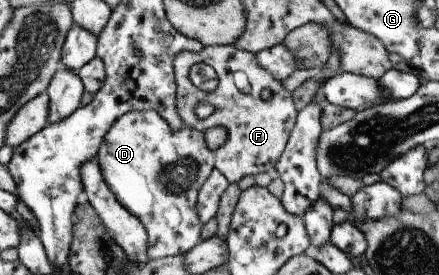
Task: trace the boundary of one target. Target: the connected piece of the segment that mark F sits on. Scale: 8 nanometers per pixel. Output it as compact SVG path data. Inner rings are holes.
M234 44L225 46L203 46L199 52L184 50L177 53L173 59L173 68L177 85L177 108L179 116L185 125L199 132L205 132L214 126L226 128L227 139L224 144L215 151L214 167L219 169L227 177L229 183L238 183L242 177L256 175L256 173L264 173L264 171L273 173L275 171L275 165L278 163L288 143L291 129L295 126L298 111L295 109L292 94L282 86L280 80L277 80L267 69L261 68L260 65L257 64L256 54L238 49ZM195 63L206 63L213 66L219 79L217 89L214 89L212 92L205 92L190 82L188 73L190 67ZM236 71L246 73L248 83L250 83L250 93L242 93L236 86L234 82L234 73L236 73ZM263 89L271 89L273 97L270 101L262 101L260 98L260 92ZM198 103L210 103L210 105L214 105L216 109L208 118L200 119L194 112L196 111L196 105L198 105Z

